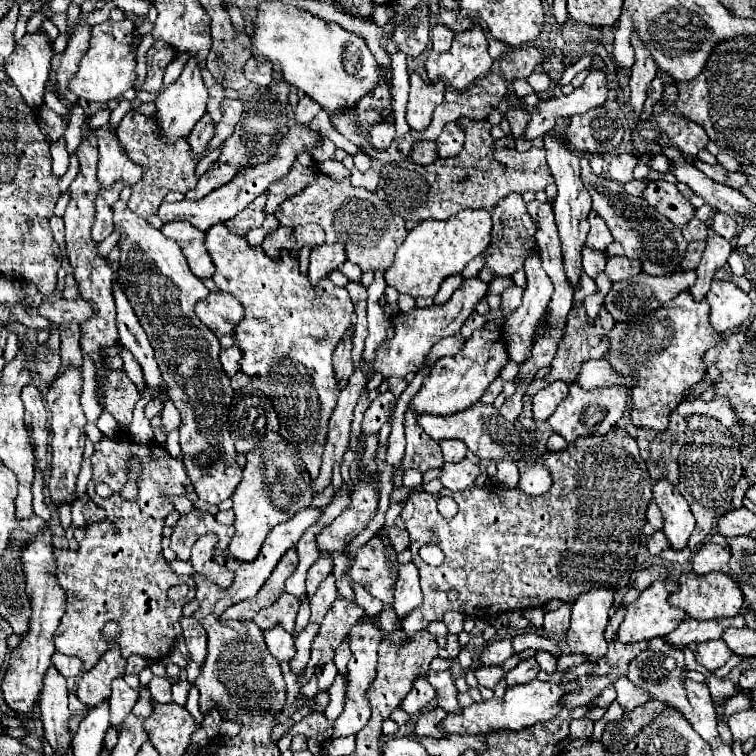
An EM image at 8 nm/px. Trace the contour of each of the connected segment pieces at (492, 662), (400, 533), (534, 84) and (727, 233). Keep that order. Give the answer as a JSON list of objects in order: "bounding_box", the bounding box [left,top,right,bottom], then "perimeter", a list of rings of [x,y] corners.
[{"bounding_box":[479,640,515,666],"perimeter":[[[499,640],[499,642],[493,642],[479,652],[479,664],[481,666],[501,666],[513,654],[515,654],[515,650],[511,648],[511,642]]]},{"bounding_box":[385,526,410,554],"perimeter":[[[385,526],[385,529],[387,530],[387,535],[391,540],[391,545],[395,548],[395,551],[398,554],[409,547],[410,538],[406,529],[401,530],[396,526]]]},{"bounding_box":[527,72,551,92],"perimeter":[[[533,72],[533,74],[527,78],[527,82],[531,84],[531,88],[533,88],[535,92],[543,92],[543,90],[547,90],[547,88],[551,86],[551,78],[549,78],[545,72],[541,72],[541,74]]]},{"bounding_box":[713,212,739,240],"perimeter":[[[719,212],[713,218],[713,226],[715,226],[715,232],[719,232],[727,240],[733,240],[739,234],[737,232],[737,222],[731,220],[731,218],[727,218],[725,214],[719,214]]]}]

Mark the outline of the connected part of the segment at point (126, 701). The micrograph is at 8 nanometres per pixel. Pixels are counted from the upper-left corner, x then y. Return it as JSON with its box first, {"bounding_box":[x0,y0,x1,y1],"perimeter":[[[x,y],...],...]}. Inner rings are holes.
{"bounding_box":[109,678,139,726],"perimeter":[[[115,678],[111,682],[111,696],[109,696],[109,706],[111,706],[111,724],[117,726],[125,720],[125,716],[131,712],[135,706],[139,694],[137,690],[129,688],[123,678]]]}

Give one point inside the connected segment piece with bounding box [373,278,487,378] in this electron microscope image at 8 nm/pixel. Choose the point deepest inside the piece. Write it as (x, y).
(416, 332)

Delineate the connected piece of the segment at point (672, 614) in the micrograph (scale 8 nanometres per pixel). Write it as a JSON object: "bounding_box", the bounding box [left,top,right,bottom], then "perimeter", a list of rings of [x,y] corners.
{"bounding_box":[617,580,685,642],"perimeter":[[[657,580],[649,588],[645,588],[639,594],[639,598],[627,606],[625,620],[617,630],[617,638],[621,642],[641,642],[641,640],[651,640],[655,636],[665,636],[671,630],[675,630],[675,626],[679,626],[679,622],[685,620],[685,610],[679,610],[677,606],[671,606],[667,602],[669,594],[675,590],[677,590],[677,584],[669,580]]]}

